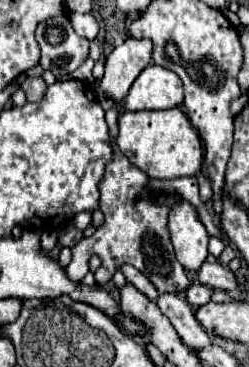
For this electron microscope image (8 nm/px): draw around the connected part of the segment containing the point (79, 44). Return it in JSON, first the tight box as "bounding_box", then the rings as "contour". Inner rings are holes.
{"bounding_box":[36,16,90,78],"contour":[[[68,16],[48,18],[36,28],[36,42],[42,48],[40,66],[56,78],[74,72],[90,52],[90,40],[74,32]]]}

